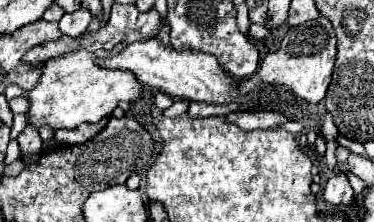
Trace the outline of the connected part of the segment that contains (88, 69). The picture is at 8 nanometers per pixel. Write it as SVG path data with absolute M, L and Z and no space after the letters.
M120 42L114 50L98 50L98 52L86 52L76 50L60 58L52 58L44 64L44 72L40 82L34 90L28 92L30 98L30 112L28 122L32 122L36 128L42 124L58 128L76 128L82 122L98 122L104 116L110 116L110 112L122 102L122 100L138 100L142 96L142 84L134 74L128 74L128 70L110 70L100 68L96 60L106 60L114 56L118 50L126 48L124 42Z

